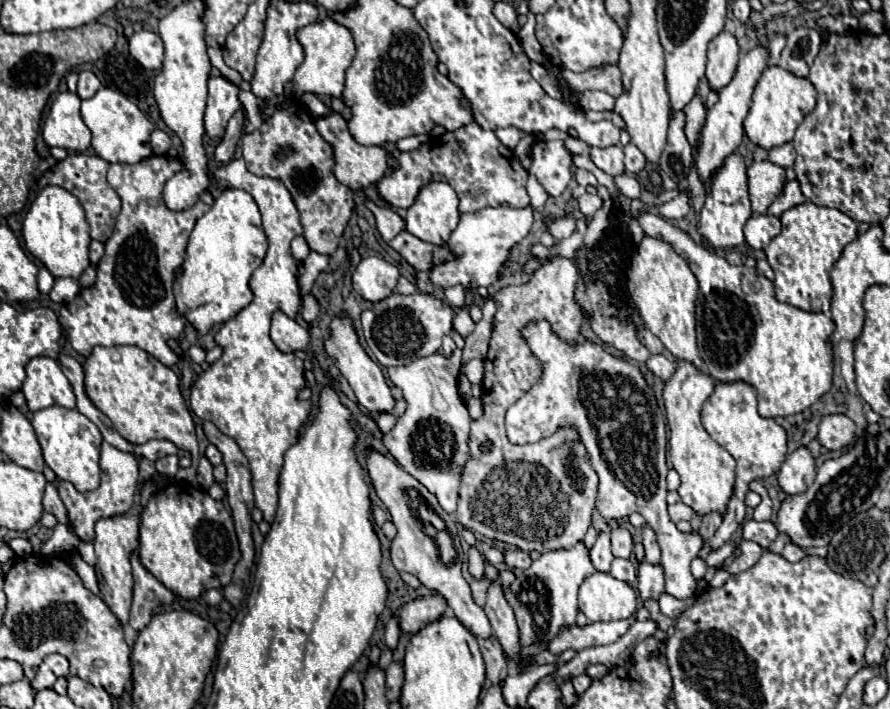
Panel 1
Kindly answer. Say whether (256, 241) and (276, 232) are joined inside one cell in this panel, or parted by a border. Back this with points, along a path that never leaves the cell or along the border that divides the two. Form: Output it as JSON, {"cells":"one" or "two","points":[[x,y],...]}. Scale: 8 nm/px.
{"cells":"two","points":[[254,296],[249,282],[253,272],[256,272],[257,268],[263,265],[269,243],[255,199],[248,192],[240,189]]}

